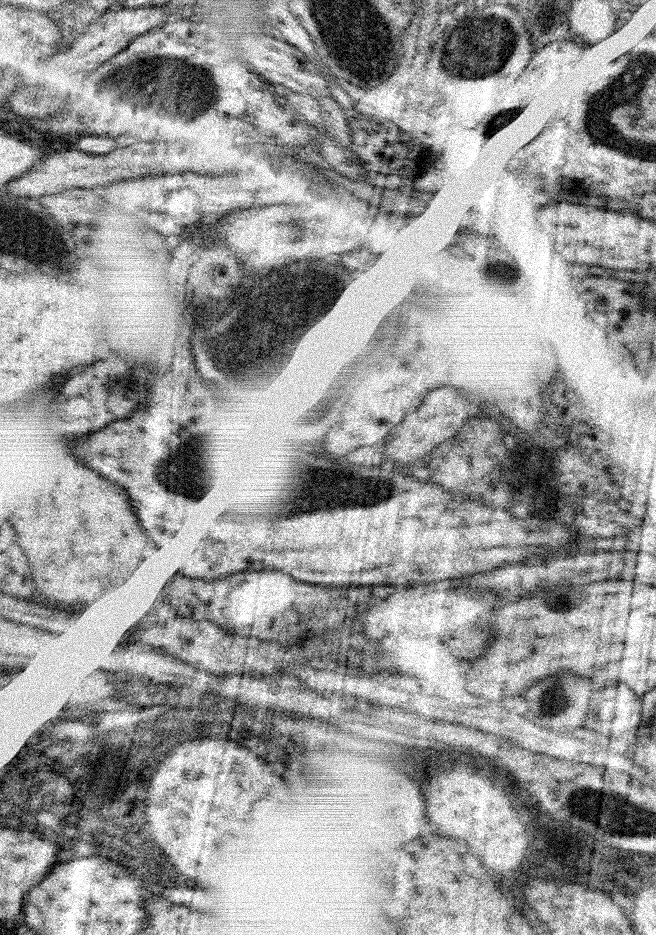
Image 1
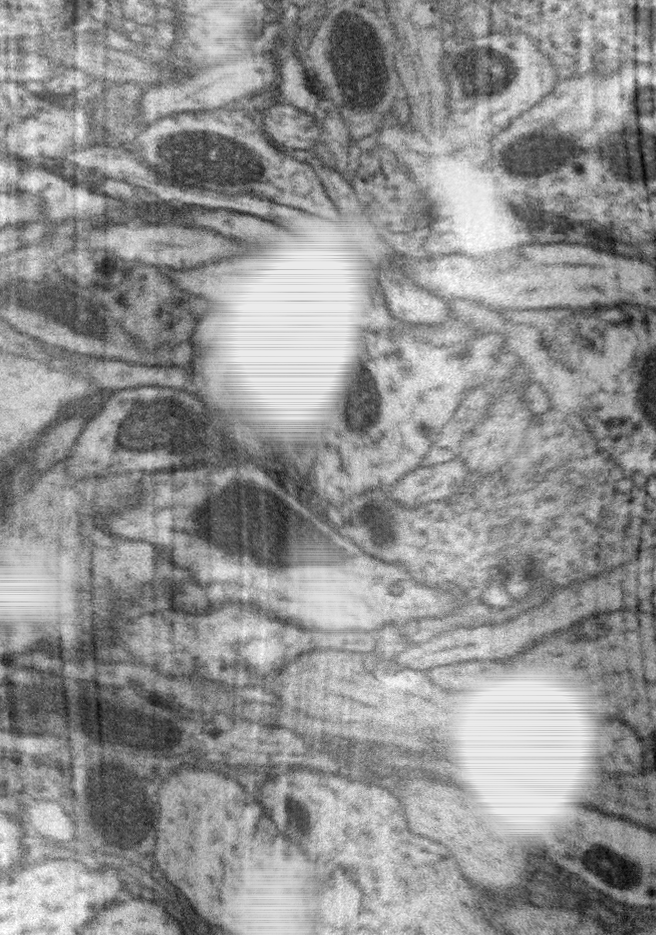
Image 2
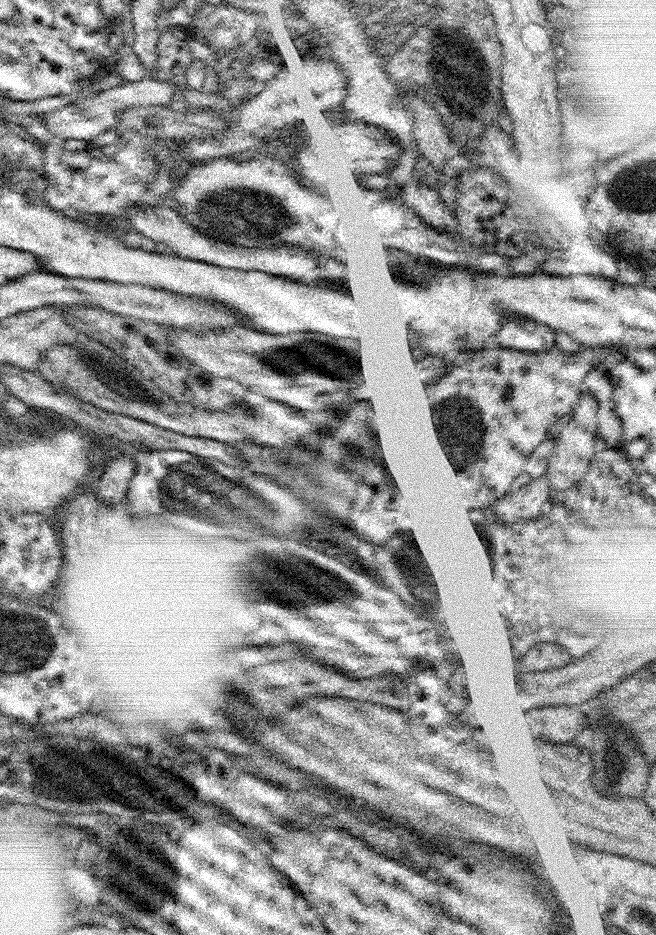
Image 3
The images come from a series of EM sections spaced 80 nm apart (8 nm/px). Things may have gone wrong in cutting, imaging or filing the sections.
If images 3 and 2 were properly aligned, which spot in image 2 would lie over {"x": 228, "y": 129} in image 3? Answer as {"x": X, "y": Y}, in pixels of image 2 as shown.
{"x": 201, "y": 85}

